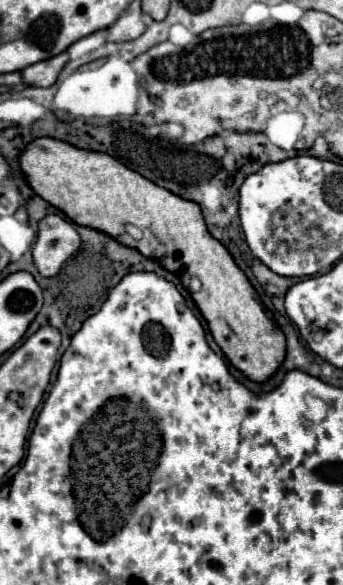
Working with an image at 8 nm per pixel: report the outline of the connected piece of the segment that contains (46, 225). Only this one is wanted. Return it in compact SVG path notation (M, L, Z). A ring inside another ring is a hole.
M47 214L39 222L37 242L33 246L33 262L41 276L55 276L61 266L73 256L81 240L71 222L59 214Z

